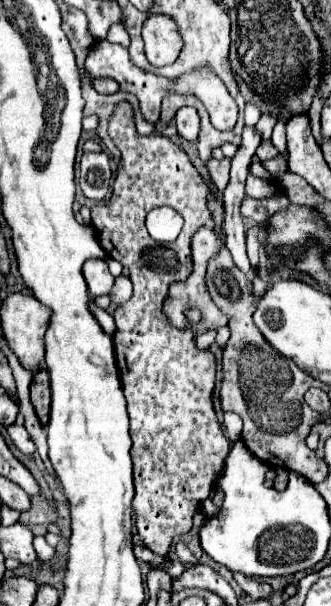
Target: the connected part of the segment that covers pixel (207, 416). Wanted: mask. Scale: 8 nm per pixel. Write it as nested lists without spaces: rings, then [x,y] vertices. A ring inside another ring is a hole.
[[[121,100],[115,106],[115,112],[109,118],[109,136],[123,154],[123,162],[117,170],[113,198],[103,206],[91,208],[91,220],[99,232],[103,248],[109,258],[119,260],[129,268],[129,278],[133,282],[133,296],[129,302],[121,304],[115,312],[115,334],[113,346],[117,354],[117,368],[121,374],[123,392],[127,398],[127,410],[131,418],[131,438],[133,438],[133,478],[135,478],[135,498],[133,510],[137,516],[137,532],[143,538],[145,546],[159,556],[167,556],[171,550],[173,536],[187,534],[193,526],[193,516],[199,510],[201,502],[209,498],[213,484],[223,472],[225,458],[231,450],[229,440],[223,434],[223,428],[213,410],[213,388],[215,388],[215,356],[211,350],[201,350],[195,344],[195,334],[191,330],[177,330],[169,324],[163,314],[163,302],[169,294],[169,284],[185,280],[191,274],[191,238],[193,234],[211,220],[211,210],[207,208],[209,186],[191,164],[187,154],[169,138],[159,134],[139,136],[133,118],[133,106]],[[157,206],[171,206],[183,218],[185,226],[179,238],[171,244],[155,242],[147,228],[145,216]]]

